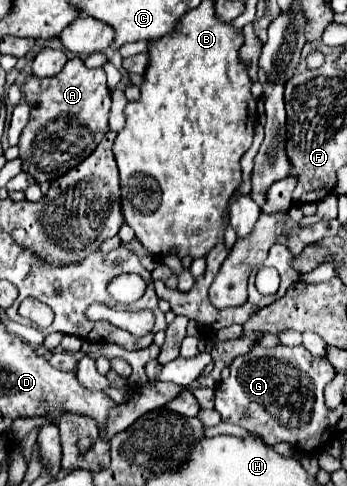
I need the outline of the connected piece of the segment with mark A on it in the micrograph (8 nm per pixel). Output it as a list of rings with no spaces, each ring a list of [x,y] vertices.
[[[80,57],[70,59],[64,69],[52,79],[34,79],[32,75],[24,81],[26,103],[30,103],[30,121],[20,135],[20,159],[22,171],[30,173],[36,183],[48,183],[62,177],[66,171],[80,165],[108,133],[108,111],[110,111],[110,89],[106,85],[104,69],[88,69]]]

